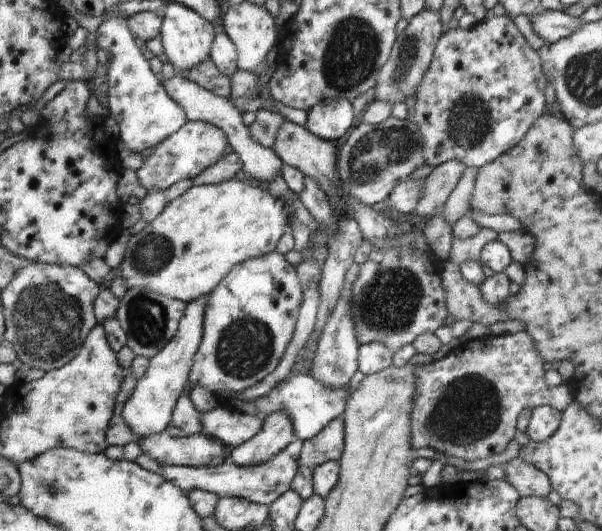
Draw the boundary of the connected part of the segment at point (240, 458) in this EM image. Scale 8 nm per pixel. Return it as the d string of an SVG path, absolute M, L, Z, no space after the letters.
M282 411L272 413L263 423L260 433L230 451L231 463L238 467L260 465L278 455L296 439L290 417Z

